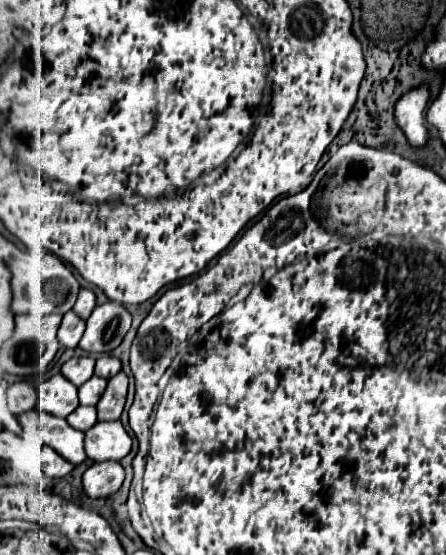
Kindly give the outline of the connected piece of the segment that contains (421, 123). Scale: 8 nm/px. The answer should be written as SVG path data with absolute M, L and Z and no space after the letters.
M420 84L404 92L394 106L394 120L398 128L404 132L408 144L414 148L424 148L428 142L428 128L426 128L428 102L430 102L430 88L428 84Z

